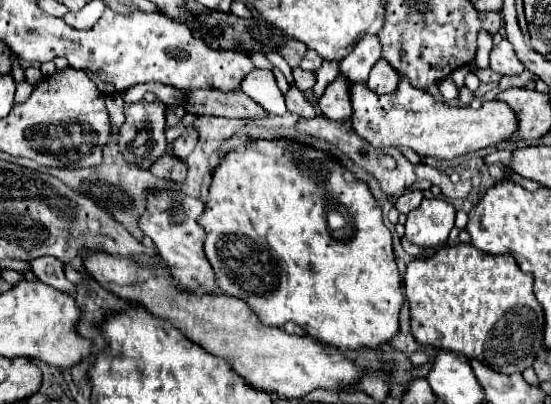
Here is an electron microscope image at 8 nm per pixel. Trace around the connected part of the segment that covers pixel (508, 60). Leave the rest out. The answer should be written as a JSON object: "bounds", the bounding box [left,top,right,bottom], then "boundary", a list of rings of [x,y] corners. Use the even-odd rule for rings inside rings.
{"bounds":[491,40,525,76],"boundary":[[[503,40],[501,44],[493,46],[493,50],[491,50],[491,70],[513,76],[513,74],[521,74],[525,70],[525,66],[517,58],[513,46],[507,40]]]}

